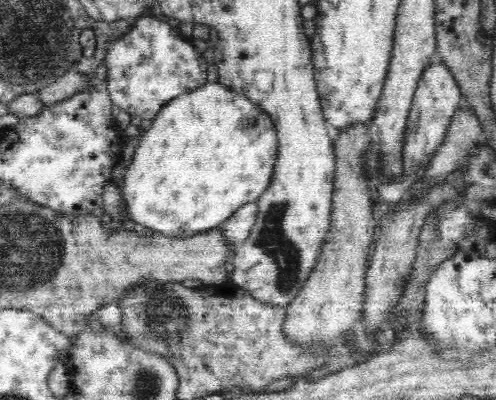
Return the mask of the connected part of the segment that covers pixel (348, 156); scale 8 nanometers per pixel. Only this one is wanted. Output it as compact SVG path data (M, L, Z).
M354 124L338 132L333 138L336 166L332 192L332 214L329 215L328 234L320 248L317 264L308 280L302 284L296 298L285 305L287 316L283 334L296 343L335 343L350 335L351 329L362 315L366 292L365 278L368 267L368 250L374 236L374 216L368 198L367 170L363 168L364 150L372 144L366 124Z

